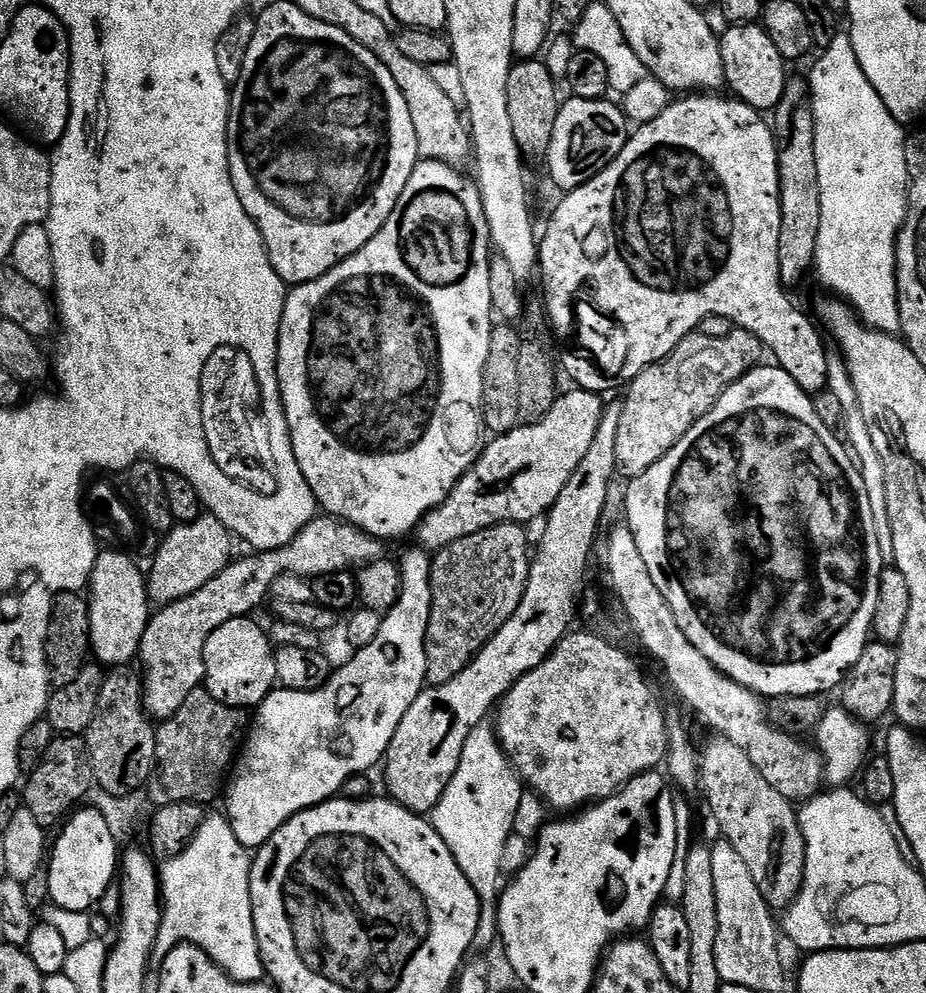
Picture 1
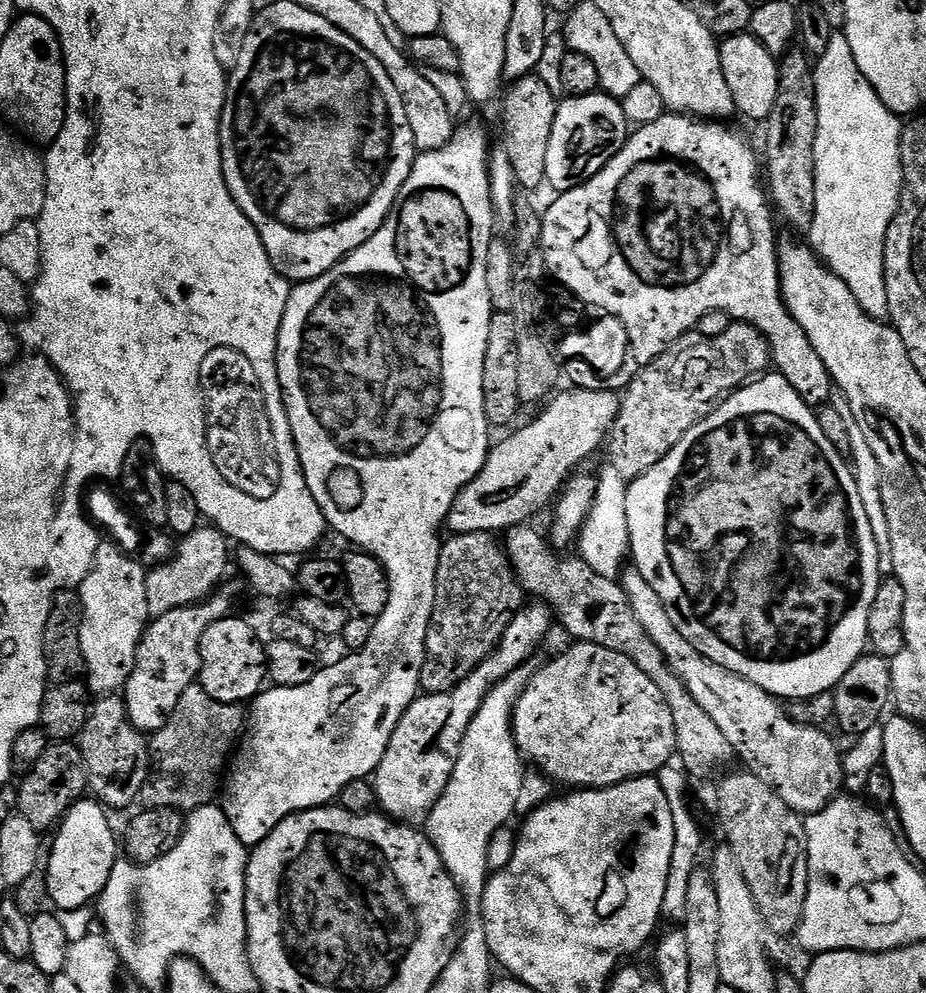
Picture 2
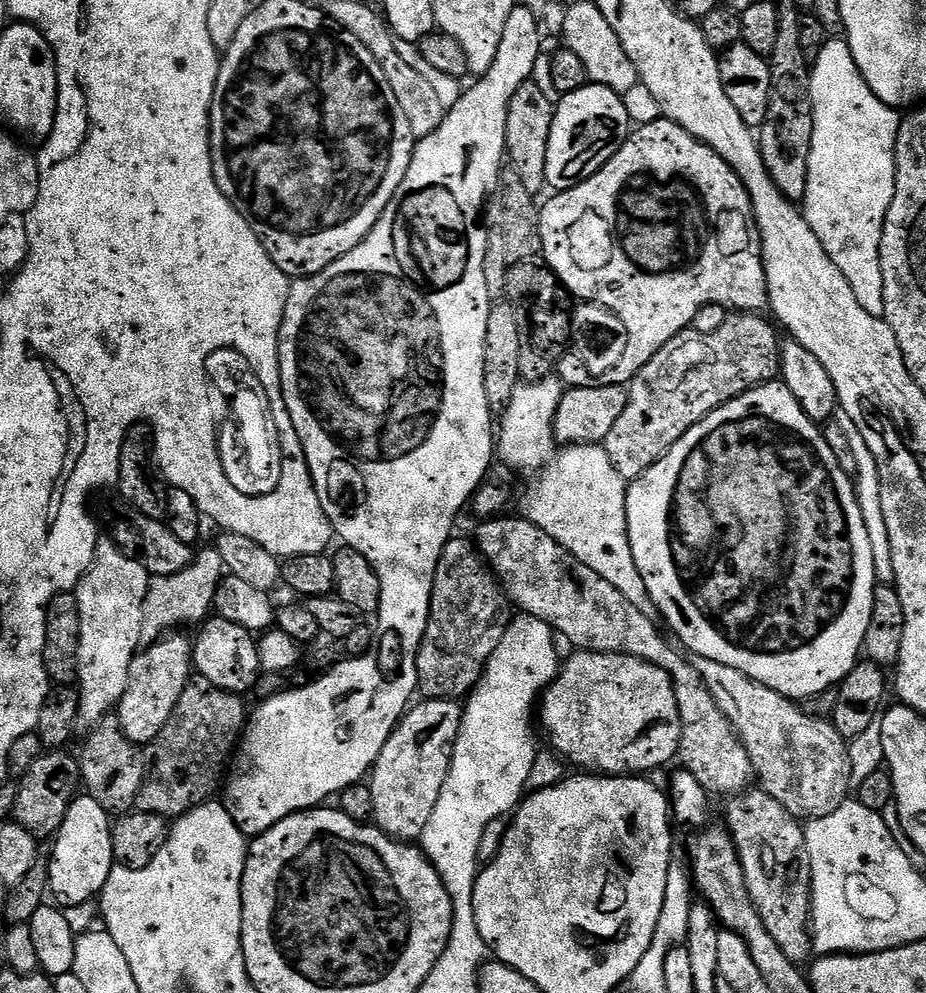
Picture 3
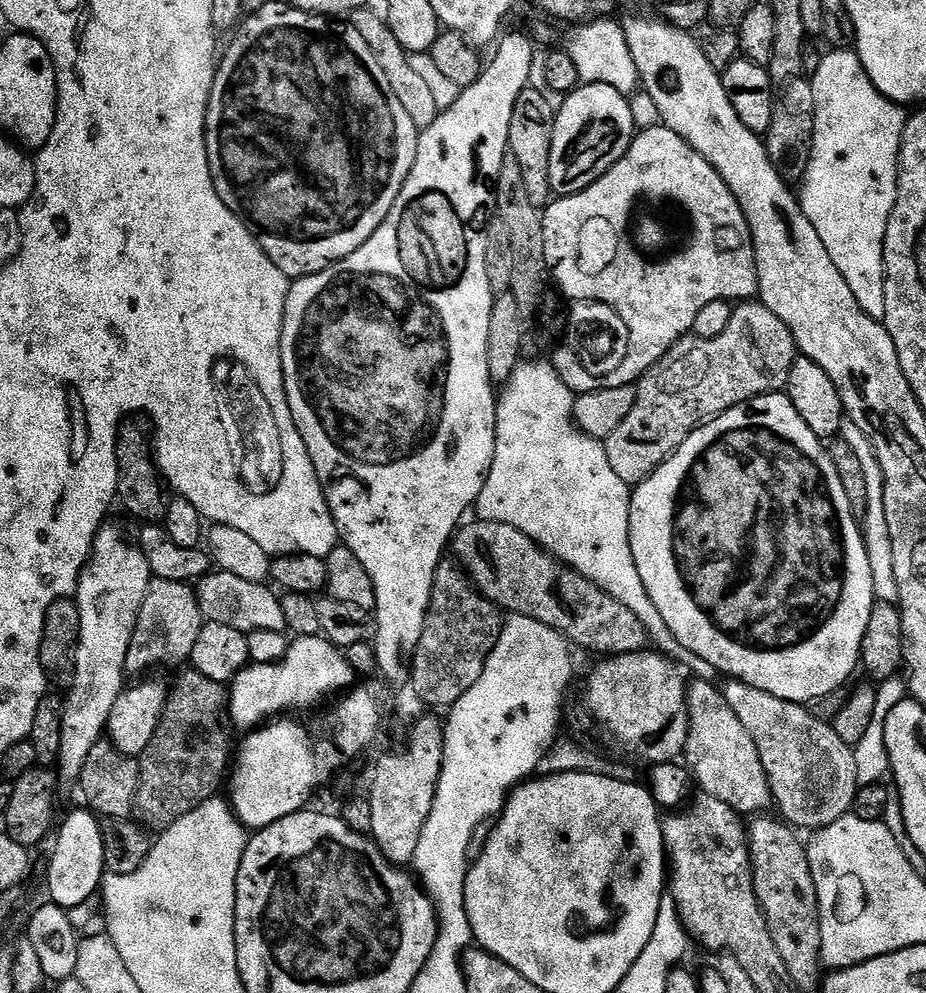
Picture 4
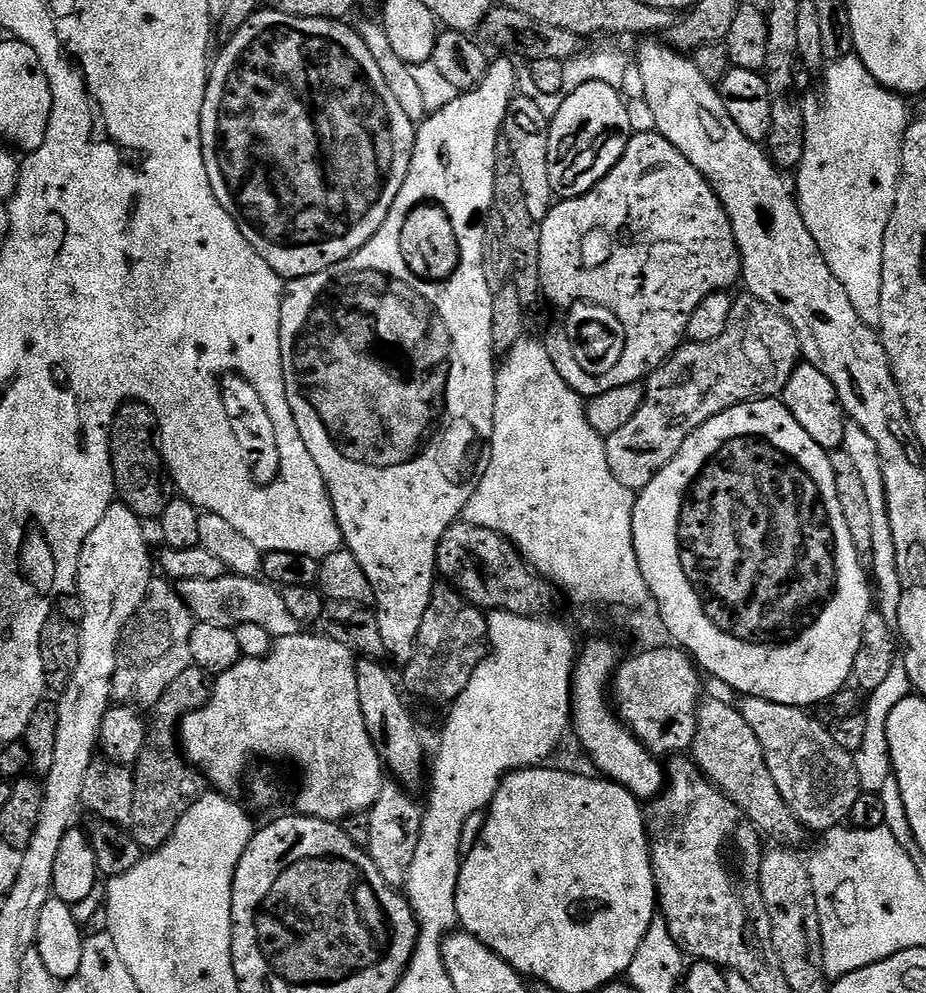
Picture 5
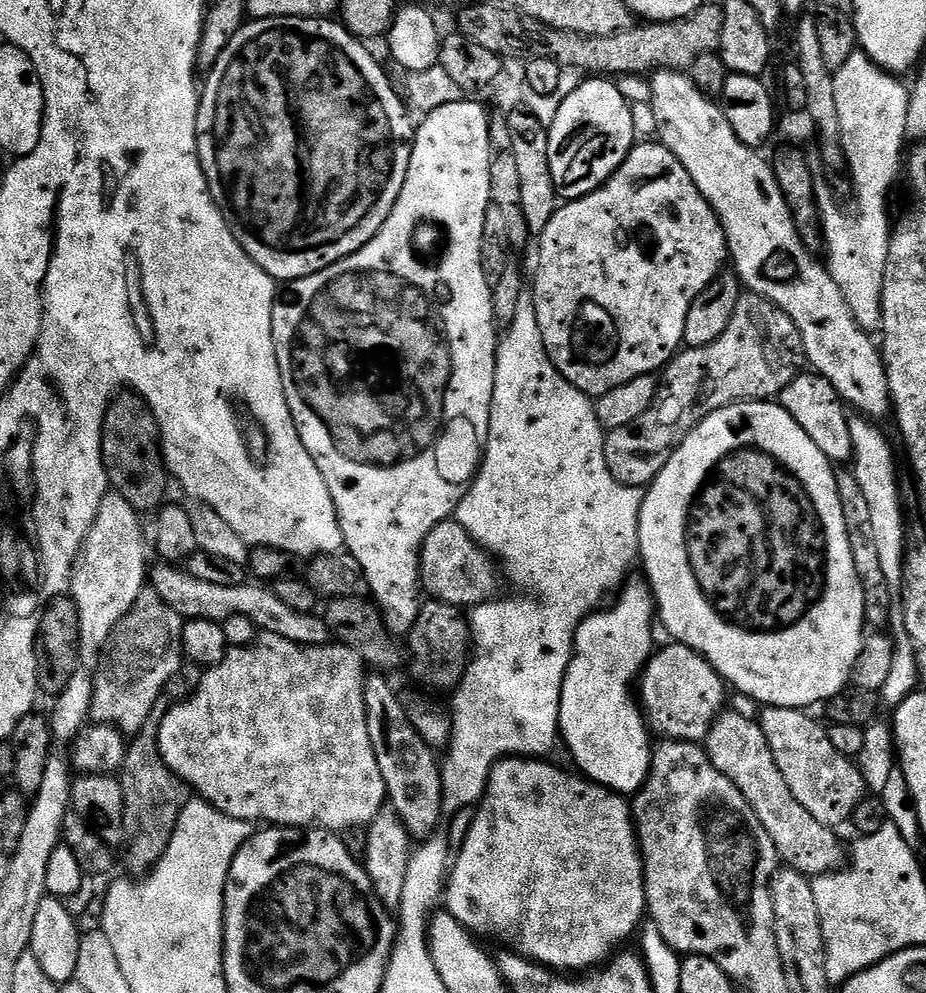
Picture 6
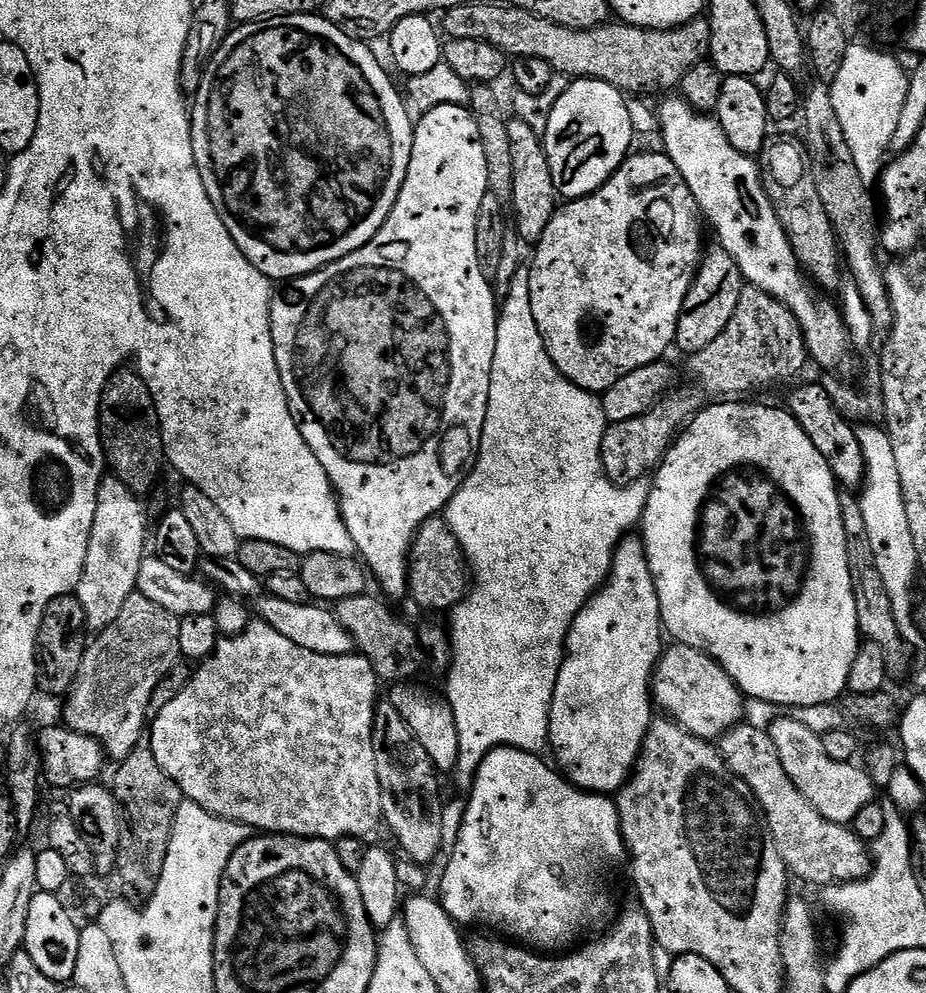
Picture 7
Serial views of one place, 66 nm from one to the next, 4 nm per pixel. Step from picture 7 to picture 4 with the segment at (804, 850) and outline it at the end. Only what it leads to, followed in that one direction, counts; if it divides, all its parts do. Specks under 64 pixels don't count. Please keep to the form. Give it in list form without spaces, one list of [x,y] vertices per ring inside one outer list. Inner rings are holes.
[[[694,680],[685,689],[688,714],[687,742],[682,753],[685,765],[705,795],[726,802],[744,816],[765,813],[774,801],[757,746],[730,710],[723,693],[714,688],[709,682]]]

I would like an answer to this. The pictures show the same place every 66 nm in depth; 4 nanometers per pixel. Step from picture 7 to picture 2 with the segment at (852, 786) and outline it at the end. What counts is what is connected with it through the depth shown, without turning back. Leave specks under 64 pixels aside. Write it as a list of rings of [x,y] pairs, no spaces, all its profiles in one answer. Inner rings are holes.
[[[634,566],[625,567],[622,573],[622,587],[626,598],[632,603],[642,630],[654,638],[654,646],[662,650],[668,666],[676,672],[693,696],[693,700],[714,720],[715,725],[725,734],[738,760],[747,771],[753,772],[790,810],[807,818],[820,812],[827,804],[841,795],[844,787],[842,752],[827,736],[824,728],[811,728],[794,722],[788,716],[785,705],[773,693],[754,686],[746,678],[710,662],[670,622],[666,606],[658,598],[654,586],[642,578]]]

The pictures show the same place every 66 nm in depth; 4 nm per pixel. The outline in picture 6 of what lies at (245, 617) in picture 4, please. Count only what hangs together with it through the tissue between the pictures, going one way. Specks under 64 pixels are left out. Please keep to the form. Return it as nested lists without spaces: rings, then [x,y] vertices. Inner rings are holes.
[[[160,562],[151,569],[150,586],[160,595],[162,602],[170,606],[185,620],[218,620],[225,621],[235,616],[250,618],[260,632],[278,634],[282,638],[290,638],[290,642],[299,644],[327,644],[330,640],[328,621],[323,615],[311,616],[308,612],[300,612],[299,607],[285,606],[271,587],[260,582],[240,584],[234,582],[230,586],[218,586],[217,583],[204,582],[180,566],[168,562]]]

